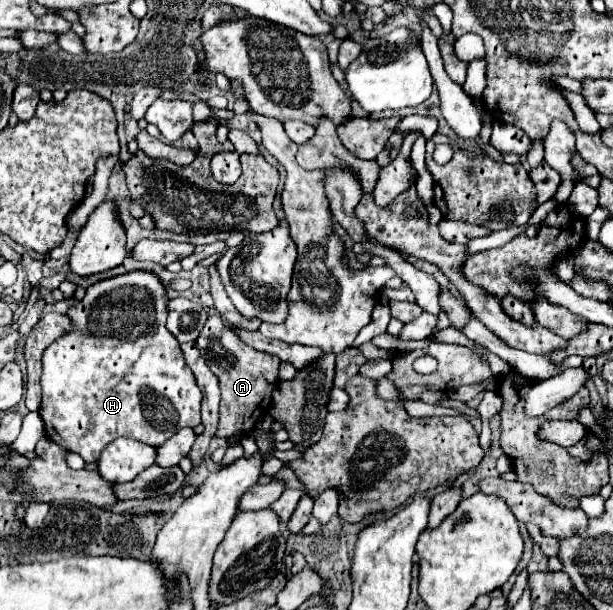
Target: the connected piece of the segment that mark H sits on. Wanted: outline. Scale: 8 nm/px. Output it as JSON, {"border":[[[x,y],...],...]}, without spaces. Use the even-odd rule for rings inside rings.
{"border":[[[133,270],[91,284],[83,300],[67,310],[73,330],[43,352],[43,400],[39,412],[47,438],[69,452],[81,454],[85,462],[95,462],[103,448],[119,436],[161,446],[181,428],[201,424],[201,390],[185,364],[179,340],[165,326],[167,302],[167,288],[155,272]]]}

